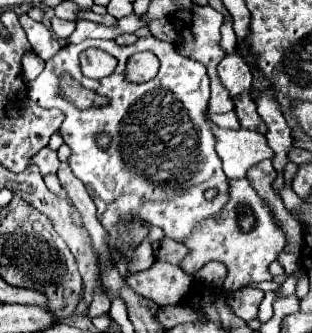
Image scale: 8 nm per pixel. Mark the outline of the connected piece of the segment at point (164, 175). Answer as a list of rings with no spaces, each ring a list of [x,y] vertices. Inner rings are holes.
[[[145,37],[124,47],[118,46],[115,40],[102,39],[87,39],[79,45],[69,43],[45,61],[45,69],[37,79],[27,83],[27,97],[43,109],[55,107],[63,111],[65,118],[57,133],[71,147],[69,165],[73,175],[85,183],[97,205],[97,219],[127,259],[135,255],[135,247],[121,241],[117,225],[137,215],[137,203],[173,199],[185,189],[203,183],[217,189],[219,213],[225,207],[229,199],[229,181],[221,169],[221,159],[215,151],[215,135],[207,121],[209,77],[201,63],[179,55],[171,43],[155,37]],[[89,47],[100,48],[119,61],[109,77],[89,79],[81,73],[79,53]],[[139,51],[153,51],[161,61],[161,69],[149,83],[135,85],[123,79],[123,67],[129,55]],[[65,71],[85,89],[107,97],[109,103],[97,109],[77,109],[59,93],[59,79]],[[99,135],[109,137],[107,147],[97,145]]]

